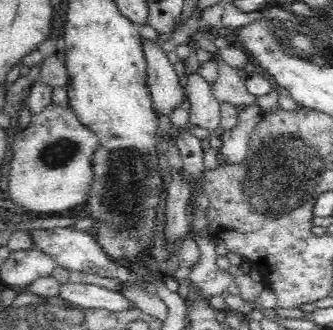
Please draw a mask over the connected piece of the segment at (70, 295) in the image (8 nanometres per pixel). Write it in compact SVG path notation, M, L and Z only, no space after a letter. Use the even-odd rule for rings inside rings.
M64 284L58 299L76 307L104 308L114 312L134 306L121 291L114 292L96 284Z

